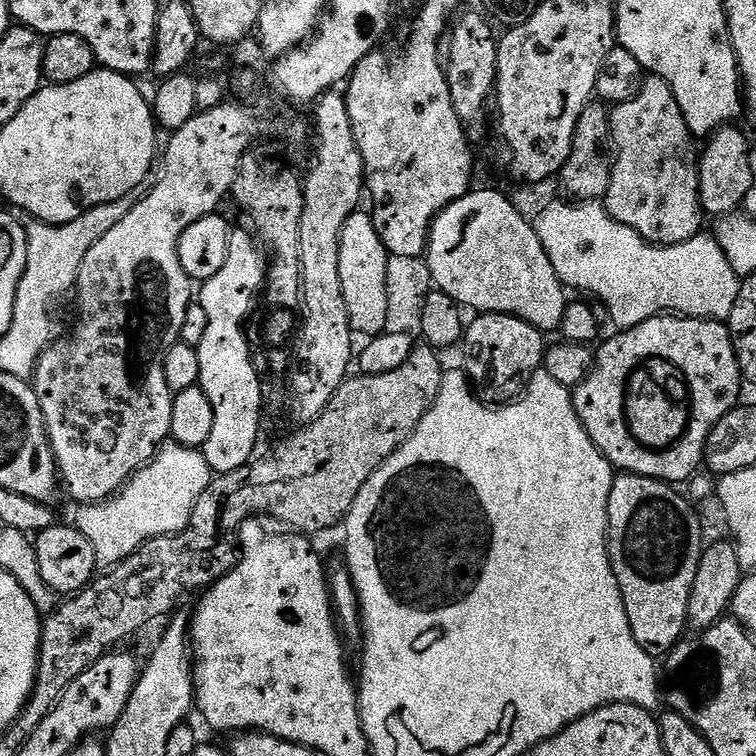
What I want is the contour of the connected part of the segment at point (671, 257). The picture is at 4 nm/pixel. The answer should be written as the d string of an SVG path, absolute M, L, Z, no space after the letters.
M564 200L546 205L540 217L535 217L538 238L565 289L577 288L580 292L597 296L608 307L617 329L633 328L661 314L727 321L730 310L734 310L734 302L738 302L741 277L736 275L734 266L730 266L726 254L722 254L722 246L718 246L715 235L701 234L681 244L649 244L630 230L630 226L618 223L603 203Z

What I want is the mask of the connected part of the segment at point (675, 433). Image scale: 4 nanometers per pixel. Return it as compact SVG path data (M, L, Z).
M640 356L640 360L628 368L628 376L624 376L624 392L620 392L620 424L624 424L624 432L632 436L632 444L644 448L644 452L664 456L664 452L672 452L672 448L692 432L692 420L696 420L696 392L692 392L688 372L684 372L672 356Z

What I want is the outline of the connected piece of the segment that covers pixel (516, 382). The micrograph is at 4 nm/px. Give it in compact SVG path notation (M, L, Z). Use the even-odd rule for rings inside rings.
M486 312L475 317L476 321L467 325L462 349L464 348L463 371L466 373L475 395L483 403L489 406L503 406L511 404L513 400L523 396L525 388L528 387L530 378L534 373L541 371L544 363L544 354L546 351L545 333L540 329L530 326L517 316L507 316L501 312Z

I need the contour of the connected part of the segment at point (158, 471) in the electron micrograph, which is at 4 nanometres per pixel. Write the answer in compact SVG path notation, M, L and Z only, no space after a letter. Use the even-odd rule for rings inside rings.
M175 442L165 443L155 458L139 468L116 495L108 500L83 505L74 520L74 526L88 539L90 546L94 546L97 565L118 565L128 556L133 556L135 552L140 551L140 547L147 540L154 540L157 536L175 536L177 532L182 531L190 522L190 514L198 498L202 498L202 494L208 489L213 479L212 468L206 462L201 449L187 448Z

